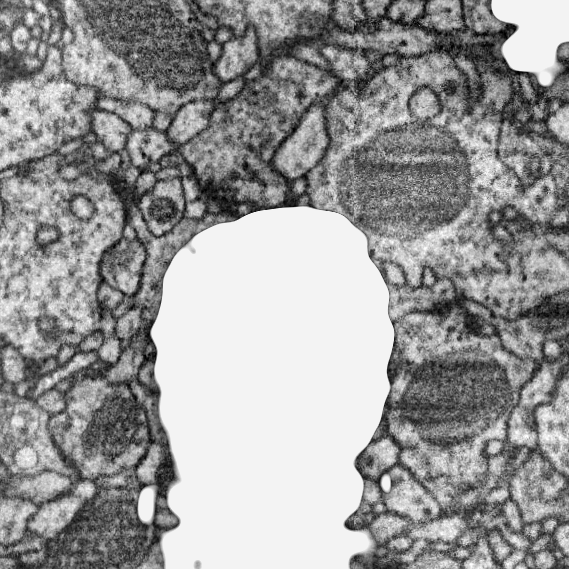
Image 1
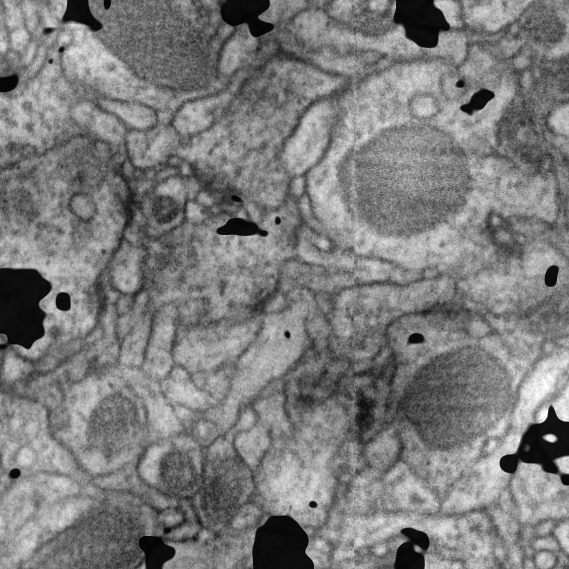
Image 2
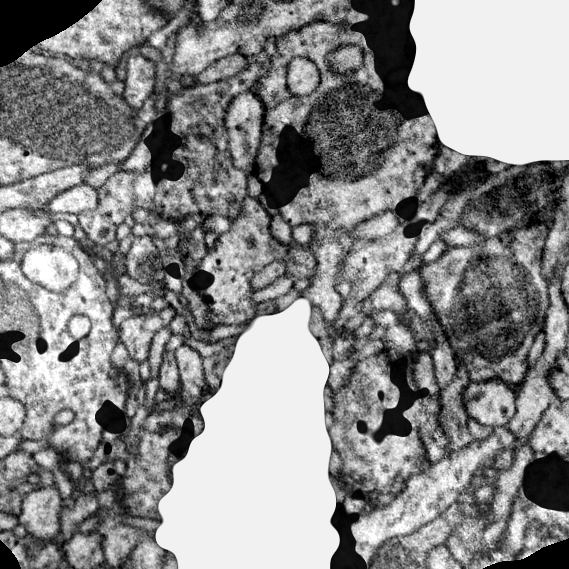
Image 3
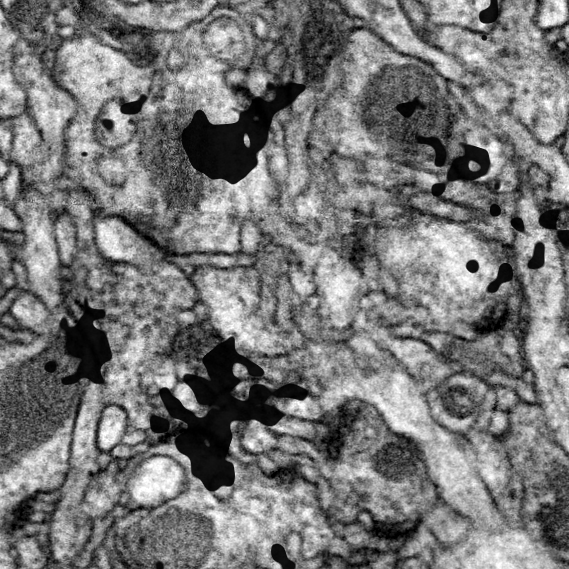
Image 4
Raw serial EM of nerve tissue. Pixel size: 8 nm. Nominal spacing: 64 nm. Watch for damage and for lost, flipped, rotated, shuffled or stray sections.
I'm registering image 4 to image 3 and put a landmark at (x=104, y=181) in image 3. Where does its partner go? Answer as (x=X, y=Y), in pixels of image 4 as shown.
(x=107, y=393)

